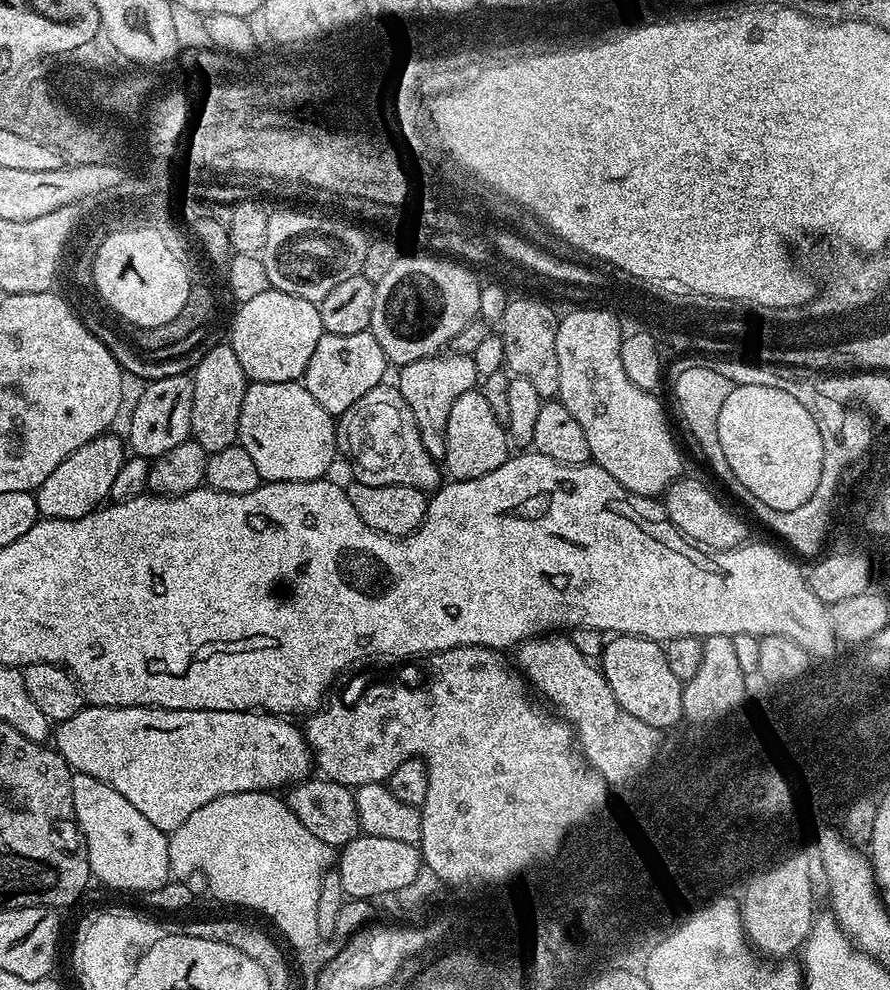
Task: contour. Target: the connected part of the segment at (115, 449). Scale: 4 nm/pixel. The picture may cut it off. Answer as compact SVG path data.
M105 434L86 442L86 446L78 446L46 482L37 488L36 510L41 517L49 520L73 520L97 511L110 497L110 486L114 486L114 478L118 470L122 470L126 459L126 444L113 434Z

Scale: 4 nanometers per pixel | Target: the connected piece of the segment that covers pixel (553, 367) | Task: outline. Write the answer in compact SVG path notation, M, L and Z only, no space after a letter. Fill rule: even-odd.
M524 296L521 300L509 299L506 314L498 321L498 334L504 347L504 368L515 378L526 378L526 382L538 390L541 401L547 402L559 397L558 382L558 312L544 300L531 300Z

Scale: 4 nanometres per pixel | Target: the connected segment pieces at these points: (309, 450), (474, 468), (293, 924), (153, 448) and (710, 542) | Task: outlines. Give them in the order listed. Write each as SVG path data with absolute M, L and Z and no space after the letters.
M252 382L247 385L242 399L241 417L238 418L238 443L254 458L261 481L271 482L310 482L322 480L329 475L328 467L332 459L337 459L336 420L333 413L322 410L314 402L314 394L306 390L303 383L290 382Z
M473 390L462 394L462 398L458 398L450 409L450 418L446 422L446 454L442 464L447 475L449 472L452 480L482 478L482 474L498 470L509 455L510 441L505 425L494 418L494 410L490 410L490 402L486 402L483 391Z
M271 791L239 792L206 802L202 810L194 810L178 830L168 836L168 870L173 877L190 878L195 872L201 872L208 888L220 900L228 904L241 904L244 908L253 908L256 912L265 912L272 924L288 936L289 945L298 942L310 942L312 919L316 913L318 890L334 860L331 844L322 842L298 822L298 818L288 809L285 799Z
M185 374L162 378L160 381L145 383L144 393L136 400L132 408L132 417L128 420L126 444L137 456L155 458L174 450L191 433L191 408L194 402L193 377Z
M675 480L663 493L662 508L666 518L693 544L712 552L729 552L749 539L748 528L736 512L731 512L700 480Z

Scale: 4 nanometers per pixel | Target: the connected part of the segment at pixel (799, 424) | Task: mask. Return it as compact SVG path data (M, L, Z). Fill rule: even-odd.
M735 385L725 395L716 429L718 442L722 442L722 454L726 454L730 470L734 470L734 478L738 478L738 482L742 482L754 498L766 502L766 506L774 510L785 512L798 510L812 497L822 475L822 434L811 416L811 410L794 398L791 391L772 386Z

